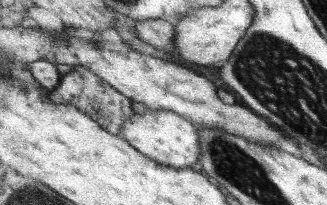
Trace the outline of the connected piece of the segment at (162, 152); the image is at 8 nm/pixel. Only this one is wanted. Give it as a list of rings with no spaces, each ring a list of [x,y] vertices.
[[[147,108],[145,114],[134,114],[125,121],[121,136],[135,149],[161,162],[162,165],[190,168],[199,163],[202,155],[198,128],[185,116],[178,115],[169,109]]]

